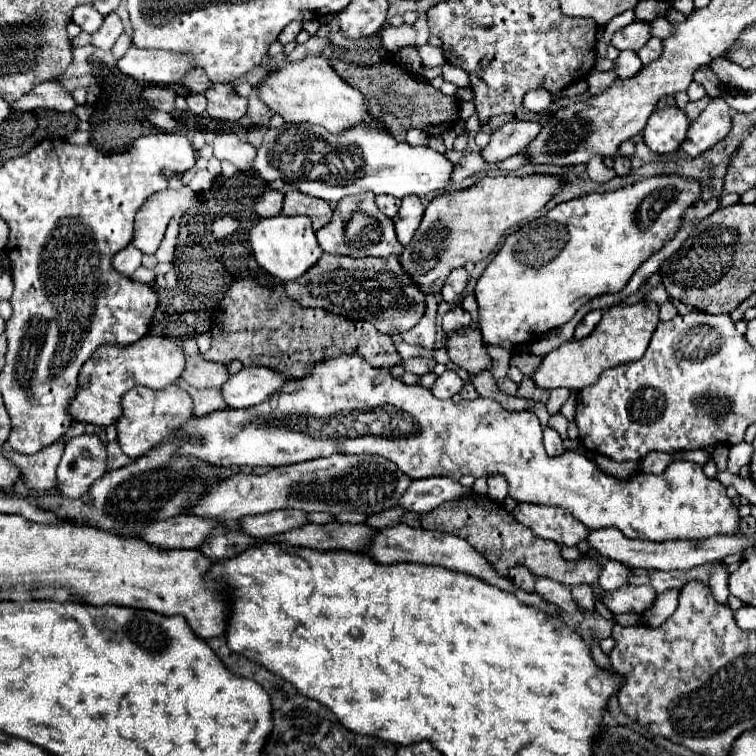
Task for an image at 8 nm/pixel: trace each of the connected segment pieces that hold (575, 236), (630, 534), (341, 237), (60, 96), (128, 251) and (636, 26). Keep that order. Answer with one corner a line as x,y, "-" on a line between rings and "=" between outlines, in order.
652,176
614,192
586,194
582,198
562,202
546,216
510,234
478,278
474,290
478,302
478,326
484,344
506,350
514,350
514,346
522,344
530,346
538,340
538,336
566,324
578,308
586,304
586,300
602,294
614,294
624,288
636,268
642,266
654,250
674,238
684,210
694,204
700,194
702,190
696,180
682,176
=
340,354
336,358
328,358
322,360
320,364
316,364
314,368
310,368
310,372
300,378
300,380
290,380
288,384
284,384
282,388
278,388
274,392
274,396
270,396
268,400
264,400
262,404
244,408
244,410
218,410
212,412
210,416
202,416
202,418
192,418
186,420
180,428
180,432
188,438
196,438
198,442
186,442
180,450
178,456
192,456
198,458
202,462
208,462
212,466
224,466
224,468
256,468
256,466
288,466
288,464
298,464
298,462
306,462
306,460
314,460
314,458
322,458
322,456
330,456
334,452
340,454
380,454
388,460
392,460
408,478
412,480
420,480
420,478
430,478
430,476
448,476
452,480
460,480
460,476
492,476
492,474
502,474
508,480
510,486
510,496
518,502
532,502
532,504
546,504
546,506
560,506
564,510
568,510
576,520
580,520
588,530
600,530
600,528
618,528
626,538
640,538
640,540
652,540
652,542
666,542
666,540
702,540
702,538
710,538
716,534
738,534
738,510
732,506
732,500
726,496
726,488
716,480
716,478
708,478
702,470
702,466
694,464
694,462
686,462
686,460
676,460
674,464
670,464
670,468
666,468
666,472
662,476
654,476
654,474
636,474
634,478
628,480
620,480
614,476
604,474
590,458
586,458
584,454
578,452
566,452
558,458
550,458
542,446
542,426
536,418
534,412
506,412
496,400
486,400
486,398
476,398
476,400
460,400
460,402
452,402
452,400
438,400
434,396
430,396
428,388
422,386
410,386
406,388
406,384
400,378
390,376
390,372
386,368
374,368
370,366
360,354
=
360,192
356,196
342,198
334,210
330,224
320,228
316,232
316,238
324,252
340,256
398,256
404,250
396,238
392,218
378,210
372,192
=
38,84
34,88
34,92
22,96
20,100
12,102
10,108
14,112
32,112
36,108
52,108
52,110
60,110
60,112
70,112
76,108
76,102
72,96
68,96
62,90
62,84
=
128,244
126,248
122,248
120,252
114,254
112,268
124,276
130,276
140,266
140,260
142,260
142,252
138,248
134,248
132,244
=
634,20
632,24
624,26
622,30
618,30
614,34
612,46
616,46
618,50
634,50
634,52
638,52
650,38
652,38
650,24
642,22
642,20

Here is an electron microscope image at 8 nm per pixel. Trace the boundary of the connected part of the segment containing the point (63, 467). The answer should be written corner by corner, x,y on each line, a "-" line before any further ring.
94,434
68,440
58,464
58,490
68,498
84,496
106,472
106,444

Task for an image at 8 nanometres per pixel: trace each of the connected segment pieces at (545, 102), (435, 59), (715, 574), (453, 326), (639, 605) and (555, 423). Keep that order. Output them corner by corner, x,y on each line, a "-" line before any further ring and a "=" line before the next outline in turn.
536,88
536,90
530,90
526,96
524,96
524,108
526,110
532,110
532,112
540,112
540,110
546,110
554,104
552,100
552,94
544,88
=
426,44
426,46
418,48
418,52
420,52
420,60
422,60
422,66
424,66
424,68
442,66
442,64
446,62
446,60
444,60
444,54
442,54
442,50
440,50
440,48
436,48
436,46
430,46
430,44
=
716,564
712,570
710,570
710,580
708,580
708,586
716,598
716,602
720,604
728,604
728,572
722,564
=
454,304
442,318
442,328
446,334
450,334
452,330
458,330
458,328
464,328
472,322
470,314
460,306
460,304
=
646,584
646,586
622,586
614,592
602,592
602,602
614,614
622,614
622,612
642,614
654,606
656,596
658,594
650,584
=
554,414
554,416
550,416
550,420
548,420
548,424
546,424
548,428
554,428
562,438
566,438
566,428
568,428
568,420
562,416
562,414

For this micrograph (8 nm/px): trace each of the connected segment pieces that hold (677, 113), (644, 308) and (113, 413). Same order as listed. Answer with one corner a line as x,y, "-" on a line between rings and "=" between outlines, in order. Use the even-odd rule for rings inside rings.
676,106
662,108
650,116
642,132
642,140
656,154
670,154
670,152
676,152
684,142
688,126
690,126
690,120
684,110
=
654,302
612,306
604,312
600,324
594,328
590,336
582,340
570,340
554,348
550,354
546,354
540,366
536,368
536,374
532,376
532,380
534,384
538,384
538,388
544,388
544,390
554,390
554,388
580,390
584,386
592,386
604,370
624,362
638,360
646,352
658,322
660,322
658,306
=
144,336
128,346
102,344
96,348
90,362
86,360
78,374
78,390
74,400
70,400
68,414
76,422
110,426
118,418
118,400
122,400
122,392
126,392
126,388
148,386
158,390
168,384
176,384
180,380
184,362
186,356
182,354
182,342
172,338

